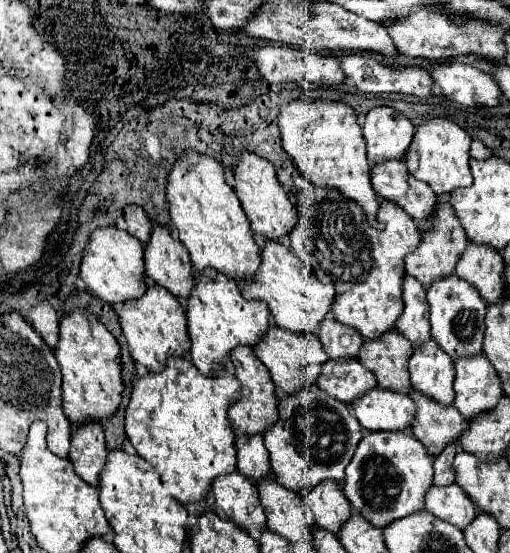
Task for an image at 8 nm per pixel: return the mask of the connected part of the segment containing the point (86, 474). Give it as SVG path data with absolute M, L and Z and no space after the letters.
M89 419L75 425L71 433L69 461L73 463L77 475L89 485L99 485L99 471L105 465L107 449L103 429L97 421Z

